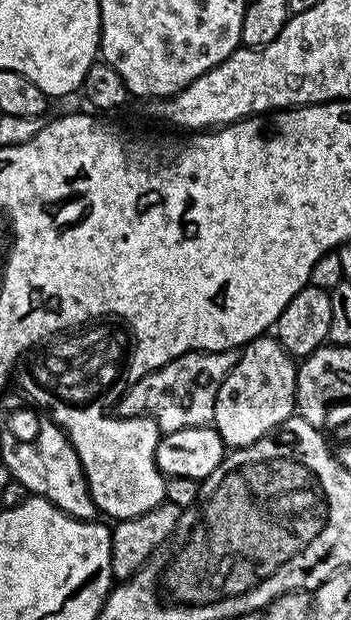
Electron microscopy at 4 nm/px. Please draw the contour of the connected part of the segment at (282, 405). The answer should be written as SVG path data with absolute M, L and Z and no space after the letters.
M260 337L242 348L239 360L233 365L231 372L225 377L215 402L213 426L216 433L223 438L223 446L227 449L248 447L253 441L261 441L280 427L285 420L296 414L295 406L295 373L297 363L287 354L285 348L274 337Z

